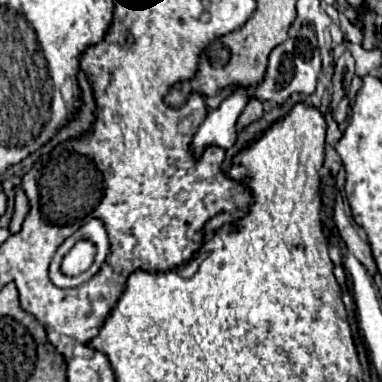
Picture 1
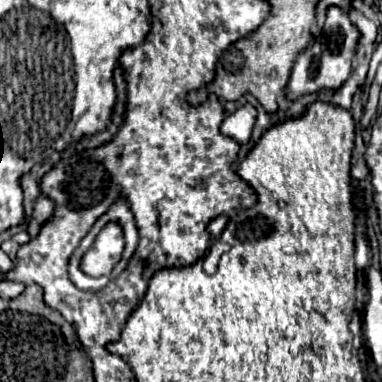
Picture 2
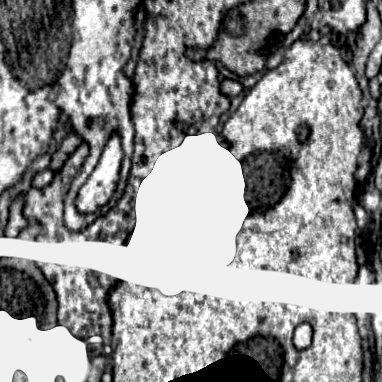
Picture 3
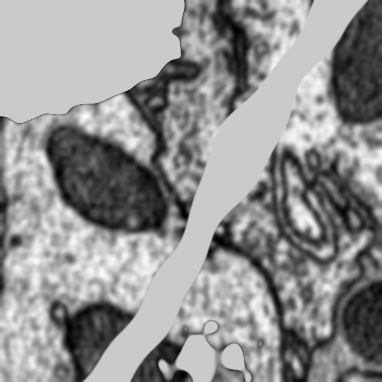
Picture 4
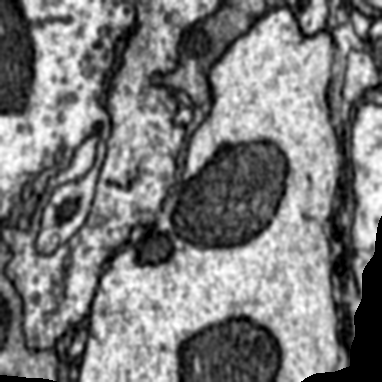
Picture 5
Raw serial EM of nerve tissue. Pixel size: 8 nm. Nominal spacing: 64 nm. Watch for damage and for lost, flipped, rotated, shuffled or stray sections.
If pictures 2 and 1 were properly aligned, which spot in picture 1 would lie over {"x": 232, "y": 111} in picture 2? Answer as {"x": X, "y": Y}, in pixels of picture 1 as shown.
{"x": 213, "y": 110}

